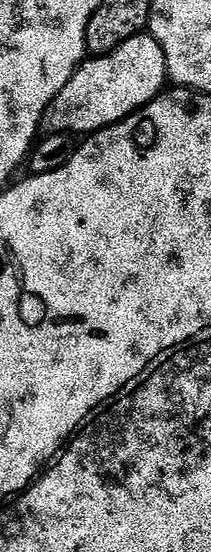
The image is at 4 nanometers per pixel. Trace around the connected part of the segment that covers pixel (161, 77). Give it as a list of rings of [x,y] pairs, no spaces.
[[[150,33],[138,34],[109,55],[92,57],[81,63],[62,93],[58,93],[46,109],[40,131],[44,135],[87,137],[93,131],[112,127],[127,115],[141,111],[165,90],[164,83],[168,82],[166,57],[158,41]]]

